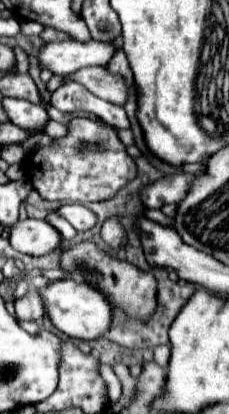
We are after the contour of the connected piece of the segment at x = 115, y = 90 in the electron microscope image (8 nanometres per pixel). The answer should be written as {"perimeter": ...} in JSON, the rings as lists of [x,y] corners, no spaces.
{"perimeter":[[[92,66],[92,68],[82,68],[70,76],[66,76],[66,82],[76,80],[84,84],[94,96],[108,100],[116,106],[124,106],[128,100],[128,84],[124,76],[110,72],[108,68],[102,66]]]}

